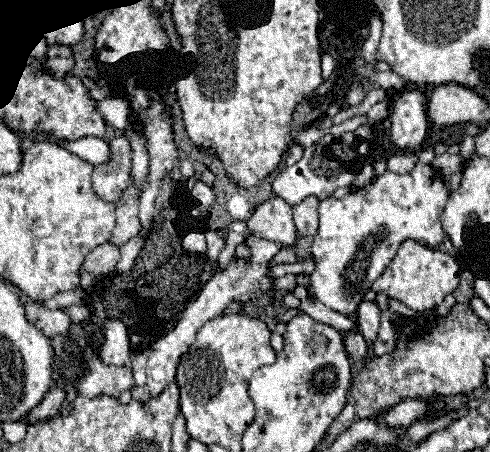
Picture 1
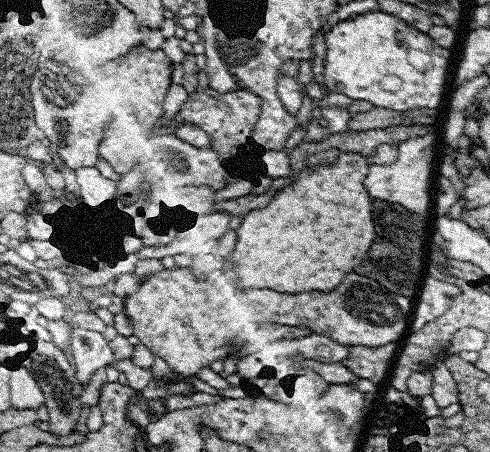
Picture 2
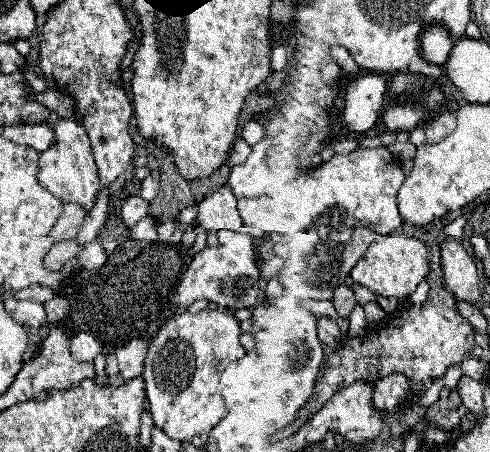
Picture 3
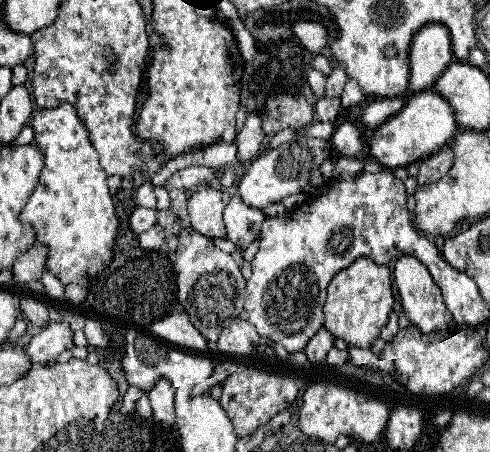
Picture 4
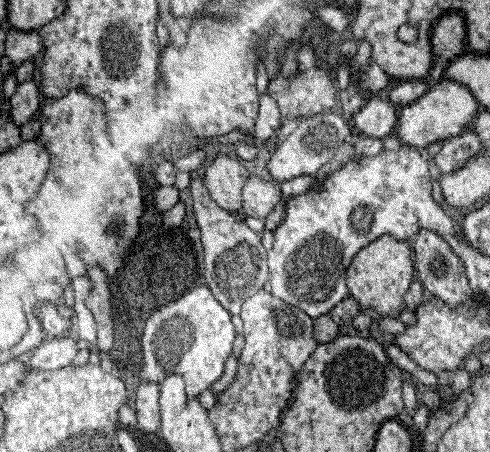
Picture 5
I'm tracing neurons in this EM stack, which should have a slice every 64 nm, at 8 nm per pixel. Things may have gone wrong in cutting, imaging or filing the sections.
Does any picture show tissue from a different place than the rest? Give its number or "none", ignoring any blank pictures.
2

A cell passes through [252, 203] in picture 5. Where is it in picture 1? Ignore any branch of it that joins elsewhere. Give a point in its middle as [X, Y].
[306, 214]

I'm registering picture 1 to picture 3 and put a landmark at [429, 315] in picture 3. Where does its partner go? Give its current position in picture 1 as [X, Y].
[456, 330]

